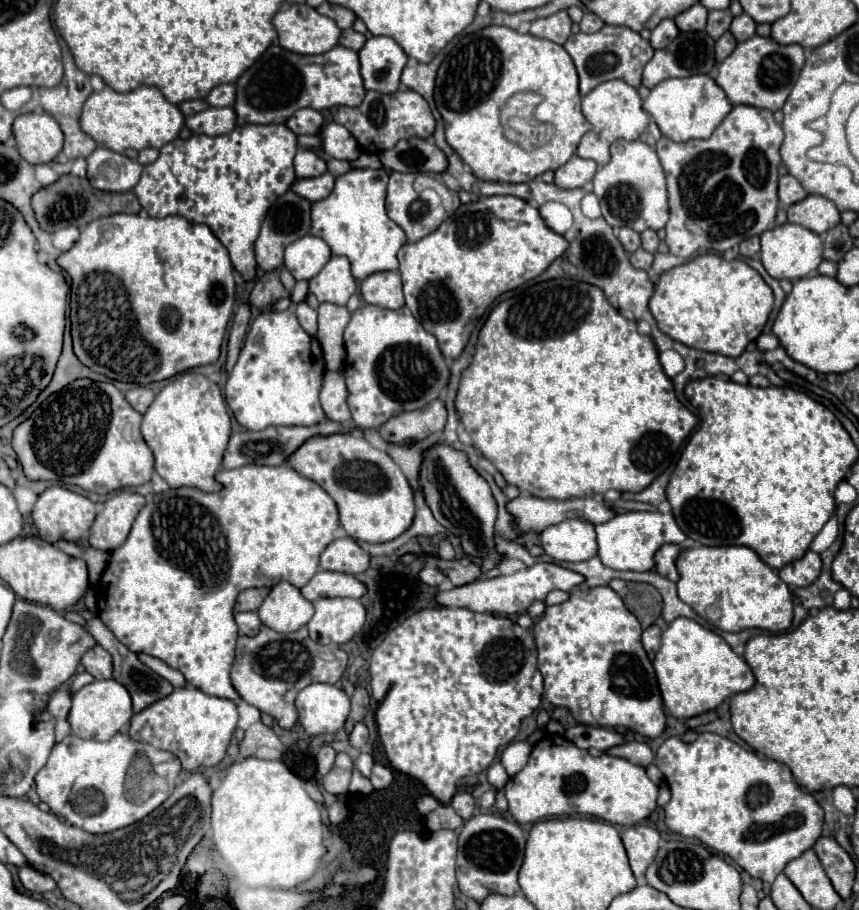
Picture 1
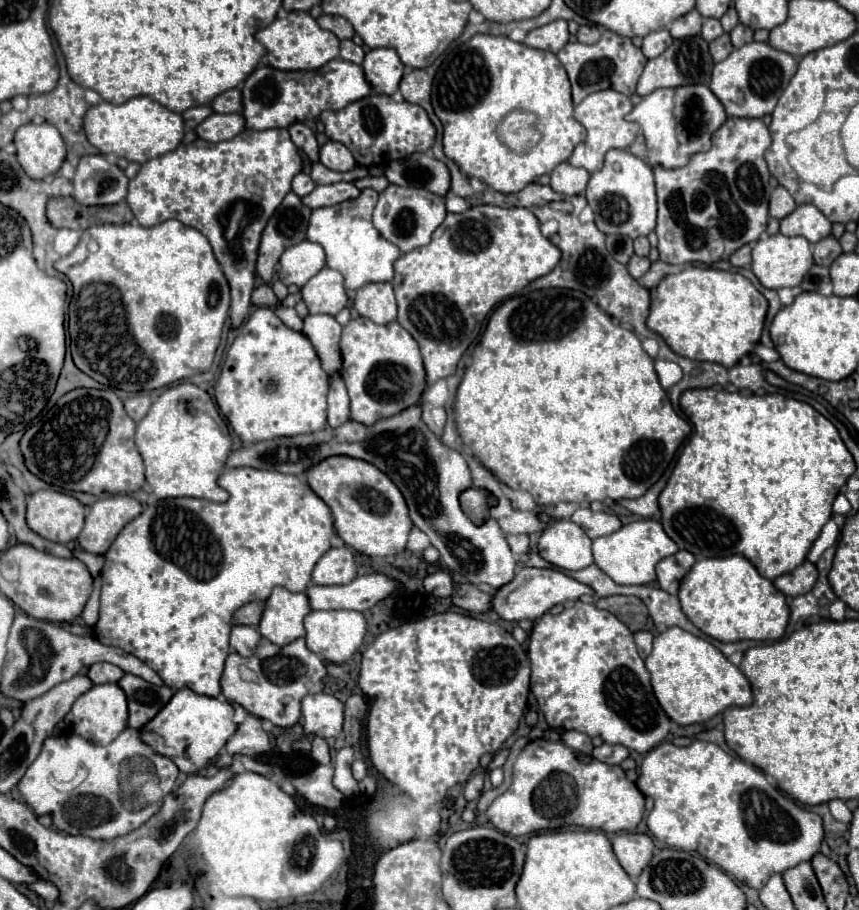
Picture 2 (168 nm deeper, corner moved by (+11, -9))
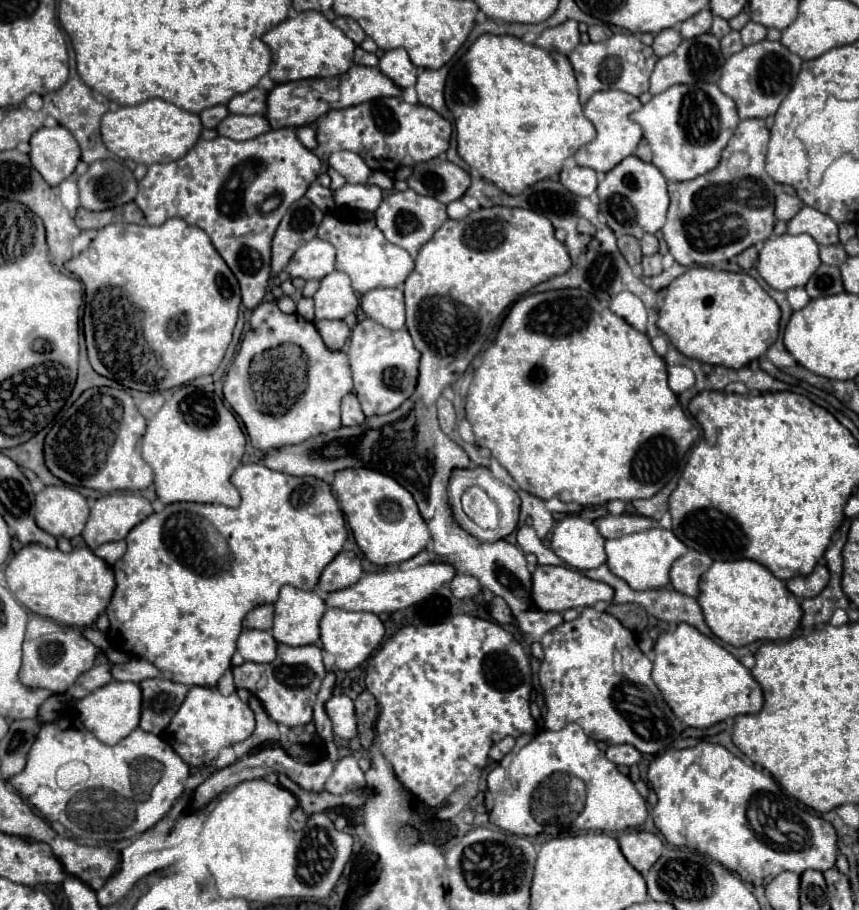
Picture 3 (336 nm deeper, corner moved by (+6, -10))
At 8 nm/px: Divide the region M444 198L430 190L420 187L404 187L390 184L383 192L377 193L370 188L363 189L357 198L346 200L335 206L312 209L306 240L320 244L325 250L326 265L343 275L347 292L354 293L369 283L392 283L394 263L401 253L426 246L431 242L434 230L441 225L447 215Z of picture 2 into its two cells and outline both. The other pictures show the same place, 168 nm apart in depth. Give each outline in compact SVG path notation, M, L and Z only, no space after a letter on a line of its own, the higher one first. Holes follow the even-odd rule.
M390 184L379 193L377 205L372 212L373 226L379 234L399 247L401 253L426 246L431 242L434 230L441 225L447 215L444 198L420 187L404 187Z
M363 189L357 198L335 206L312 209L306 240L320 244L325 250L326 265L343 275L347 292L354 293L369 283L392 283L394 263L401 257L401 250L385 240L373 226L372 212L377 205L379 193Z

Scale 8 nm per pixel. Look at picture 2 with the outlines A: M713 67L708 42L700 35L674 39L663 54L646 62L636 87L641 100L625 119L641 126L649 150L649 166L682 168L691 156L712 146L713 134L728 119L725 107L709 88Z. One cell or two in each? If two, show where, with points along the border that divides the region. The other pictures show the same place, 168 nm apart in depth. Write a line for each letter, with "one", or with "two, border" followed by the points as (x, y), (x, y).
A: two, border (708, 85), (704, 83), (691, 83), (659, 87), (641, 98)

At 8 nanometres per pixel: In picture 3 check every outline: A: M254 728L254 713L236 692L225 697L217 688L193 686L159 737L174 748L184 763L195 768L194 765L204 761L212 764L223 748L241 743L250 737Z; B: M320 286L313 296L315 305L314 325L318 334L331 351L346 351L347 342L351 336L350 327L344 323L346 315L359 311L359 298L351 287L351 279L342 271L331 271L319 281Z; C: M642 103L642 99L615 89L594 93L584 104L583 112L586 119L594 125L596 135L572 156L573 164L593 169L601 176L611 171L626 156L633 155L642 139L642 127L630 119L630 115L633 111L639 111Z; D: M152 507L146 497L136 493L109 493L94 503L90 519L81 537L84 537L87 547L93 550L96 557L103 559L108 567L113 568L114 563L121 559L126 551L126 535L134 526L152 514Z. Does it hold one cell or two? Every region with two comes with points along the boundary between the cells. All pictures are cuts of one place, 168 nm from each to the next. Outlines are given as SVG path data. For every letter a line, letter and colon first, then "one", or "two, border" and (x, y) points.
A: one
B: two, border (315, 320), (323, 318), (343, 320)
C: one
D: two, border (124, 540), (104, 542), (93, 550)

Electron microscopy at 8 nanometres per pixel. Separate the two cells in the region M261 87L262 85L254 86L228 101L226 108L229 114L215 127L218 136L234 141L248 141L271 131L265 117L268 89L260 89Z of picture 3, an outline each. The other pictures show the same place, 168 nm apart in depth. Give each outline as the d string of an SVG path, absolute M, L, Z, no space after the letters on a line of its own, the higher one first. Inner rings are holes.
M262 85L252 87L246 93L240 93L228 101L226 108L229 114L256 115L265 114L268 89L260 89Z
M228 114L215 129L218 131L218 136L228 137L234 141L248 141L271 131L265 114Z

